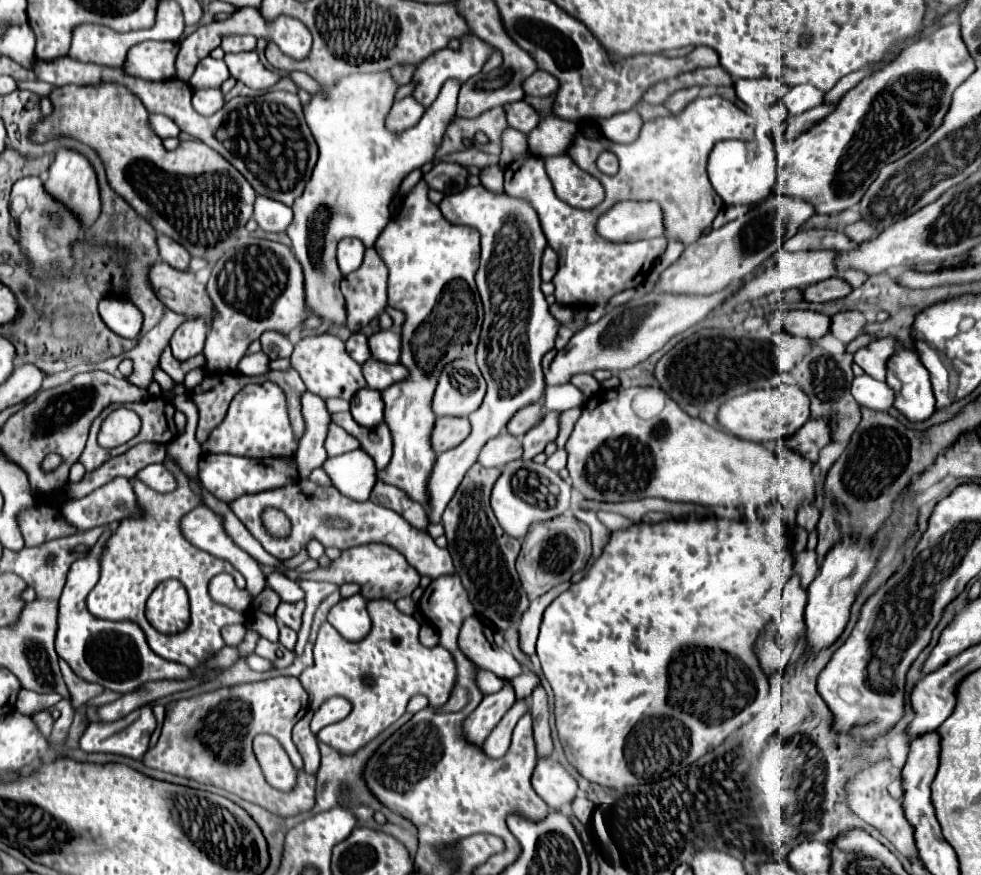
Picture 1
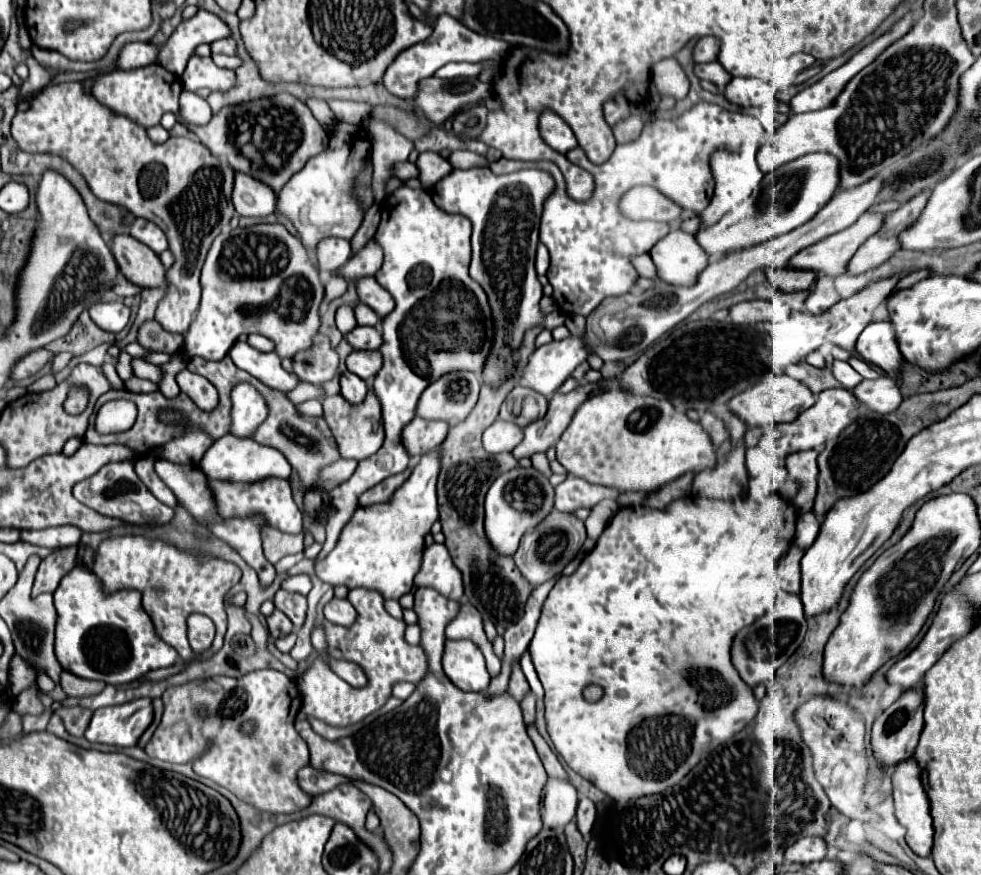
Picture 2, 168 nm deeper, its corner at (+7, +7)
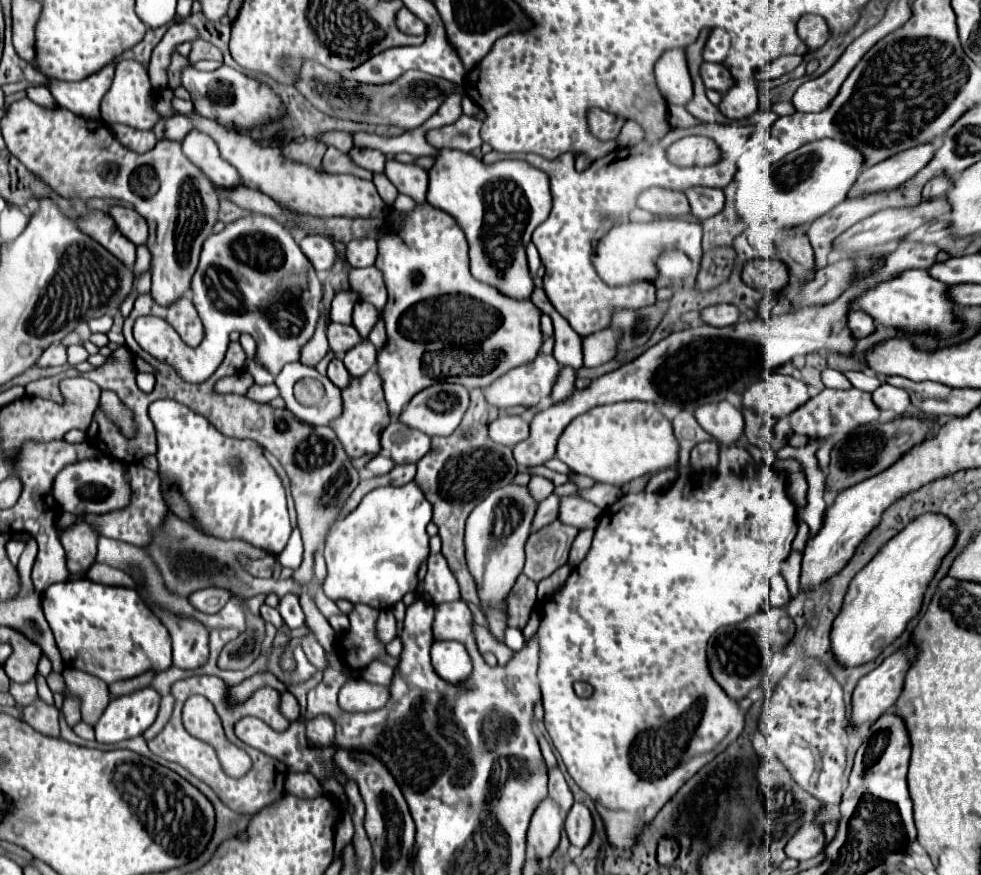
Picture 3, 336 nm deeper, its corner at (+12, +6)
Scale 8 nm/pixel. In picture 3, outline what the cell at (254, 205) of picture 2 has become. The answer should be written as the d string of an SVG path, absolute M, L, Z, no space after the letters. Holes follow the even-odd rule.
M190 131L182 139L182 151L220 189L232 189L236 185L242 185L236 169L232 169L232 165L228 165L220 157L216 143L208 135L200 131Z

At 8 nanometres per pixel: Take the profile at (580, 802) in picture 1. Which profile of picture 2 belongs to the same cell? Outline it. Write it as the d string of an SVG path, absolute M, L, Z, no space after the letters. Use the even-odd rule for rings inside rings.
M589 798L579 800L575 820L577 820L577 826L579 826L581 834L585 836L585 840L589 840L589 832L591 832L593 822L595 822L595 804Z

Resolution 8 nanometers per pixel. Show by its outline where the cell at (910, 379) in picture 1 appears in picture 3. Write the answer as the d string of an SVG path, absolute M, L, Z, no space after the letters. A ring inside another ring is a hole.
M850 309L848 311L848 327L854 333L854 337L860 339L860 337L866 337L868 333L874 331L874 321L862 309Z

